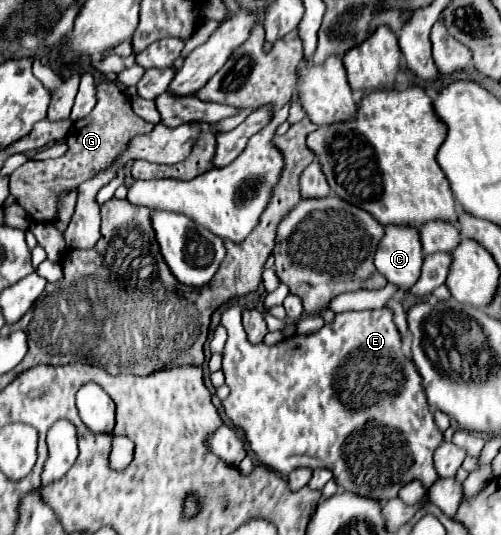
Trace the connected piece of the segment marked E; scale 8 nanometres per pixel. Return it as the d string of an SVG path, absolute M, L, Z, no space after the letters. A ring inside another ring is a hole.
M230 306L220 316L220 324L228 330L228 340L226 340L224 350L222 350L222 372L224 372L226 384L230 388L230 394L228 394L226 400L222 400L222 406L224 406L226 416L232 420L232 424L236 428L244 430L246 440L248 440L248 444L250 444L250 448L256 454L260 464L268 466L270 470L276 470L282 476L288 476L292 470L296 470L300 466L328 468L328 470L332 470L334 480L342 490L360 494L364 498L372 498L376 502L384 502L384 500L390 500L390 498L398 496L398 486L404 486L404 484L408 484L412 480L420 480L428 488L438 478L438 472L434 470L432 454L434 454L434 450L440 446L440 442L444 438L442 438L442 432L438 430L438 426L434 422L432 412L430 412L430 406L428 406L428 400L426 400L426 394L424 394L424 388L422 388L420 374L418 374L414 362L408 360L402 354L402 338L400 338L400 332L398 332L398 328L396 328L396 324L392 320L392 312L388 308L360 310L360 312L350 310L350 312L336 314L336 318L330 324L326 324L324 328L320 328L318 332L306 334L306 336L294 334L294 336L284 338L282 342L278 342L278 344L274 344L270 348L266 344L250 344L248 342L246 332L242 328L240 312L242 312L240 306ZM370 400L380 400L380 402L368 406Z

